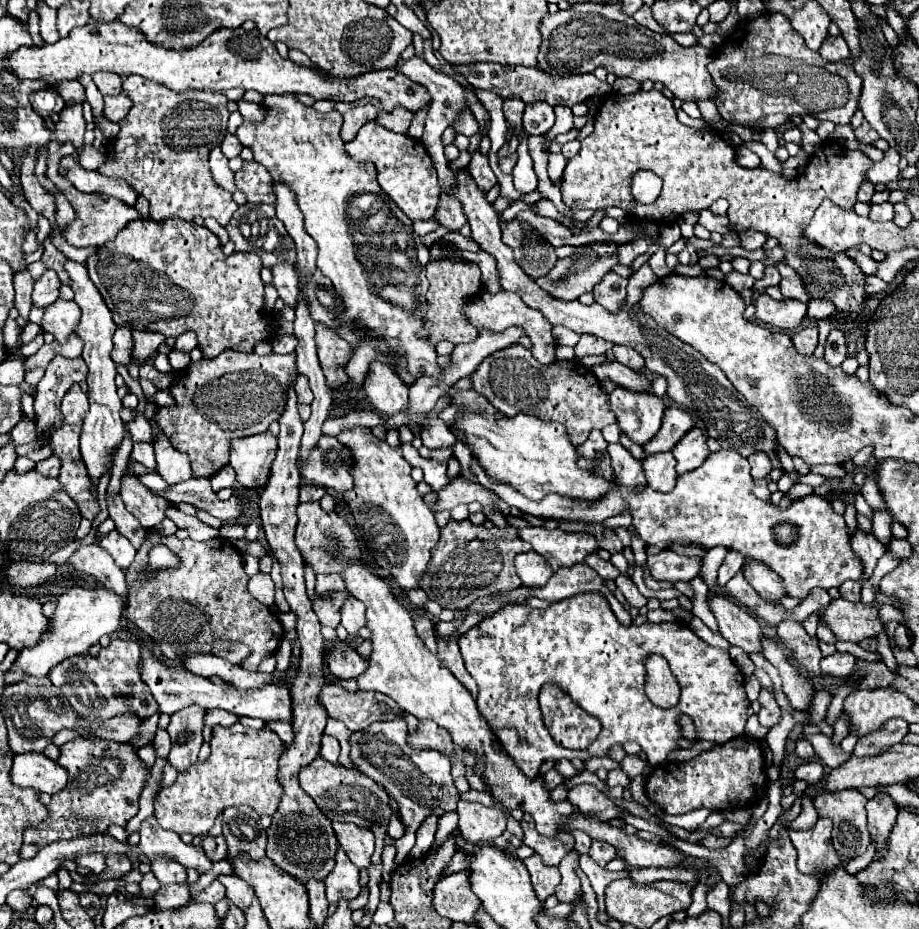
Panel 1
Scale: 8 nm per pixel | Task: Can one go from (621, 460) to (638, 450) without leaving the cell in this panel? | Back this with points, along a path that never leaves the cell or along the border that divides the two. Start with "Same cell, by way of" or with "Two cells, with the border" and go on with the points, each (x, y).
Two cells, with the border (619, 442), (620, 445), (623, 445), (626, 449), (628, 449), (628, 451), (636, 459), (641, 460)

